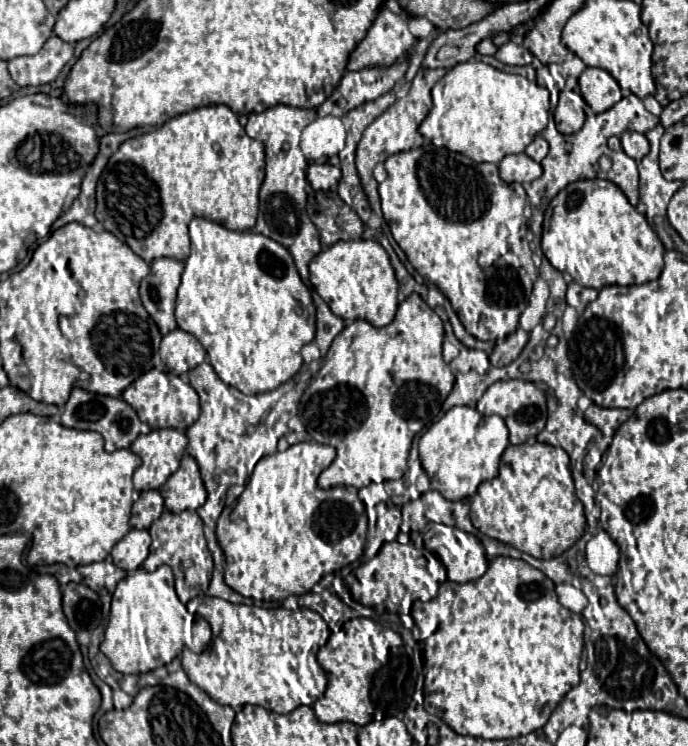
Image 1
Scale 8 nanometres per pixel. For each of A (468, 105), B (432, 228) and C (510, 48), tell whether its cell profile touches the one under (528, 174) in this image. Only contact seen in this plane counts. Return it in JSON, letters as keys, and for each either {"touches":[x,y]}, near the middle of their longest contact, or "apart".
{"A":{"touches":[509,155]},"B":{"touches":[504,180]},"C":"apart"}

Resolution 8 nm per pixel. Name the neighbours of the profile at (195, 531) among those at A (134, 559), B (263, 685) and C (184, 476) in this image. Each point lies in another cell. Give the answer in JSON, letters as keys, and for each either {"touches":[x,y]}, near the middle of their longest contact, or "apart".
{"A":{"touches":[149,547]},"B":{"touches":[197,595]},"C":{"touches":[179,511]}}

